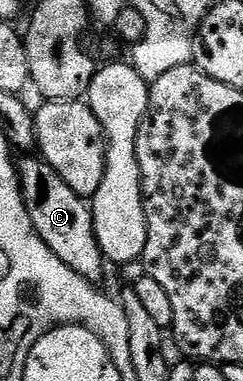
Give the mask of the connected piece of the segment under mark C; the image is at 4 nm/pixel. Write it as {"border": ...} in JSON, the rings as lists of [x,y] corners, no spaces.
{"border":[[[26,156],[17,163],[18,182],[22,186],[22,203],[26,206],[28,216],[32,220],[32,228],[52,248],[72,272],[76,272],[86,282],[101,283],[104,259],[98,248],[96,232],[94,231],[94,211],[88,205],[87,199],[82,198],[48,163],[38,156]]]}

